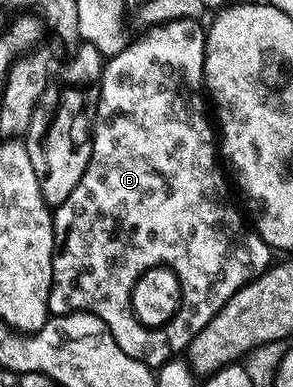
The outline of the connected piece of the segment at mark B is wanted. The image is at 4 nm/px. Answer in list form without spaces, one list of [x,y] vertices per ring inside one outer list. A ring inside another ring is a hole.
[[[178,18],[173,22],[163,23],[160,26],[148,29],[147,34],[137,42],[128,41],[124,50],[119,55],[113,55],[106,59],[103,68],[103,83],[99,89],[99,103],[95,113],[95,129],[93,130],[93,148],[89,156],[89,164],[85,168],[85,176],[81,176],[81,184],[69,192],[69,200],[54,207],[55,219],[55,255],[53,256],[53,282],[49,292],[48,311],[52,315],[57,314],[96,314],[98,318],[113,332],[117,344],[121,344],[121,352],[133,356],[133,360],[141,360],[146,366],[158,368],[166,364],[171,358],[182,355],[187,345],[195,339],[197,332],[225,308],[225,304],[245,284],[259,274],[264,274],[267,267],[272,265],[273,251],[265,244],[263,237],[250,225],[243,223],[235,202],[231,199],[231,190],[223,179],[224,167],[221,165],[220,155],[217,153],[217,134],[207,123],[203,115],[203,106],[199,102],[190,102],[187,98],[195,98],[205,90],[203,81],[203,61],[205,60],[205,44],[207,43],[207,31],[204,23],[199,18]],[[155,266],[164,266],[172,270],[179,278],[182,298],[175,315],[167,323],[158,328],[152,328],[139,322],[131,307],[131,294],[140,276]]]

